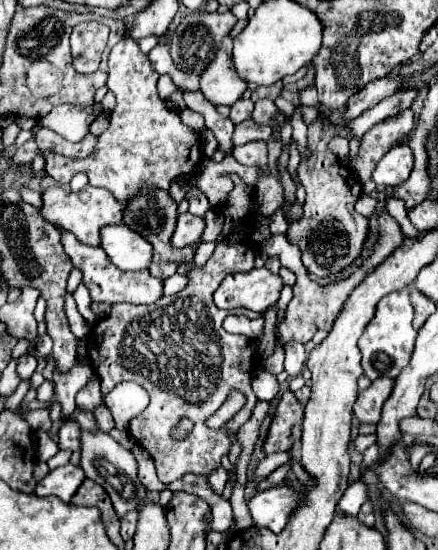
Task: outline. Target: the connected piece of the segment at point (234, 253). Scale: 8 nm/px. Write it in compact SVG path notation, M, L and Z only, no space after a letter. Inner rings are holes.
M223 238L203 266L193 264L185 274L189 282L177 296L197 300L161 298L149 306L113 304L109 316L99 320L87 334L87 354L101 380L101 392L109 392L125 380L133 380L149 392L151 402L145 412L129 422L129 434L151 454L157 476L165 484L183 478L185 474L209 478L209 472L221 466L223 456L229 456L229 434L235 434L251 418L251 412L259 402L251 390L253 364L259 362L255 342L243 334L229 334L221 328L227 314L243 314L251 320L259 318L259 314L247 308L225 312L213 304L213 292L221 280L235 272L249 272L255 266L255 256L257 244L253 240L237 240L235 244L229 244L229 240ZM233 388L247 396L245 408L241 408L225 426L217 430L209 428L207 418L215 414L227 398L227 392ZM183 418L193 422L193 430L183 440L175 440L171 430Z

